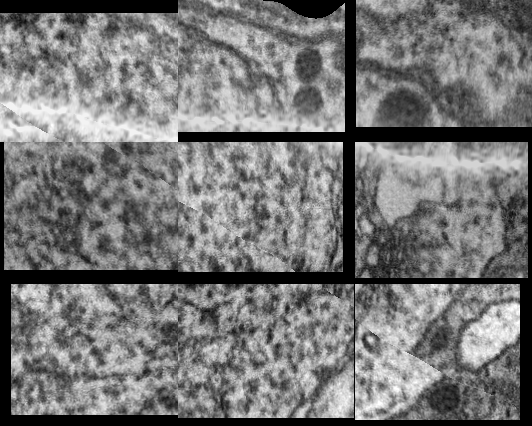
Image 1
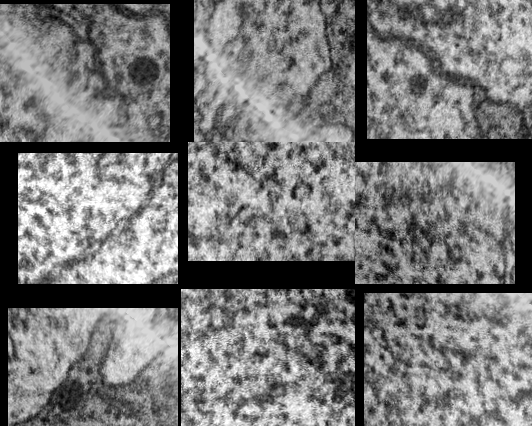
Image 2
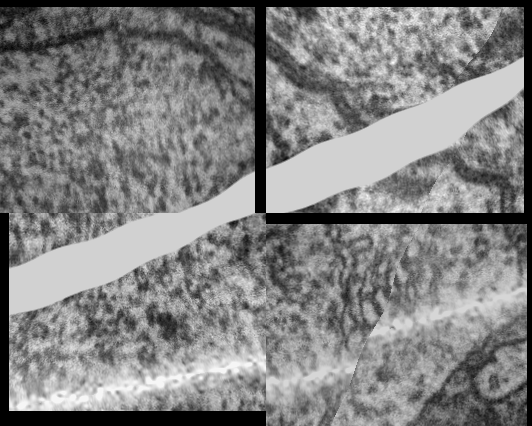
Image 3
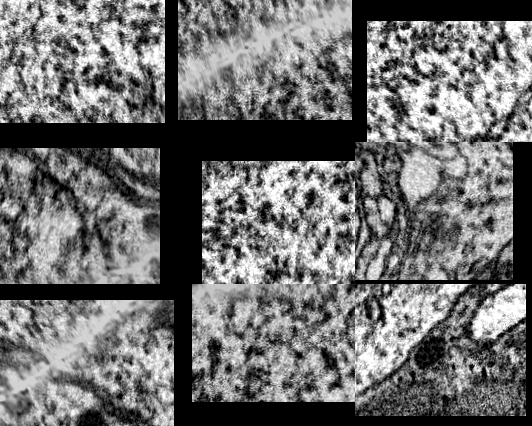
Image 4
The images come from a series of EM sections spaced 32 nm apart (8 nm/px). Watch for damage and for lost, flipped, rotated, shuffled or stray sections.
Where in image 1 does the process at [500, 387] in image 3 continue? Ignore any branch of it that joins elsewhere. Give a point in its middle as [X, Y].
[504, 324]

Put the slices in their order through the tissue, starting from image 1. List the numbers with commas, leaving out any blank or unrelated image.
1, 4, 2, 3

